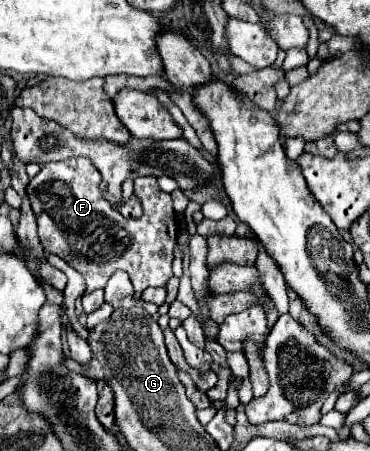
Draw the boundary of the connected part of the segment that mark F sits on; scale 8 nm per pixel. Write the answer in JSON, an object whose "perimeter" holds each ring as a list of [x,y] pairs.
{"perimeter":[[[86,158],[48,162],[30,180],[26,192],[38,220],[38,238],[48,254],[56,254],[78,270],[88,290],[104,288],[116,270],[128,272],[136,292],[148,286],[166,286],[172,274],[178,236],[170,194],[162,192],[154,176],[136,178],[134,194],[142,200],[144,216],[124,220],[100,192],[100,172]]]}

